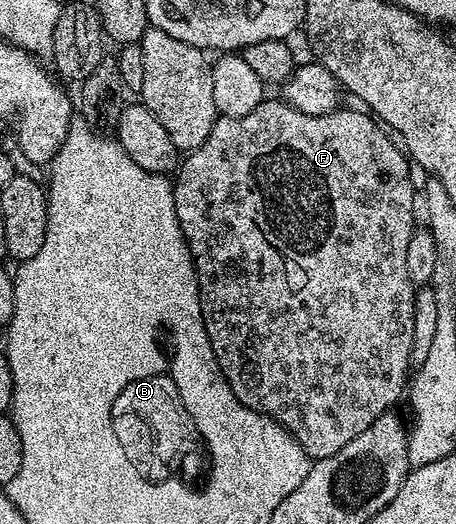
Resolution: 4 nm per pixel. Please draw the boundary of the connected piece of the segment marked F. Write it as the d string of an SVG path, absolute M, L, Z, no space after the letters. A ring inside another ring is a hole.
M263 100L262 104L256 107L256 111L248 111L248 115L243 117L219 116L218 120L214 122L212 131L208 131L208 139L204 139L204 143L200 143L200 147L191 149L185 154L184 160L172 181L174 202L176 203L176 219L180 223L180 231L184 235L186 245L190 248L190 258L198 276L198 294L200 295L204 327L208 331L210 346L216 355L216 363L220 367L220 371L226 376L230 390L236 395L236 399L240 399L240 403L244 403L244 407L255 409L257 413L263 413L265 417L270 417L273 421L277 421L278 424L285 427L302 444L307 455L314 461L319 461L328 455L336 455L336 451L340 451L340 447L344 447L344 443L352 443L352 439L356 439L356 435L360 435L362 431L368 431L368 427L372 427L380 419L380 415L391 412L395 408L394 404L401 397L403 400L404 394L407 392L408 378L412 373L410 352L415 352L416 349L414 344L414 295L416 285L409 275L407 262L408 241L416 230L416 223L414 223L414 181L410 178L412 165L407 154L399 148L395 138L369 112L363 111L361 108L358 108L358 110L339 107L328 115L304 115L304 111L287 105L285 100L277 100Z

